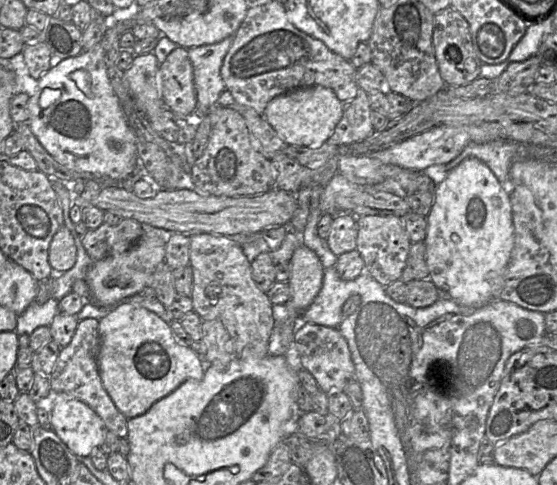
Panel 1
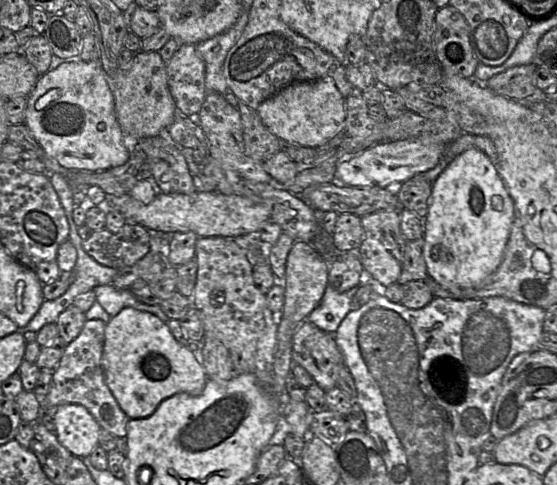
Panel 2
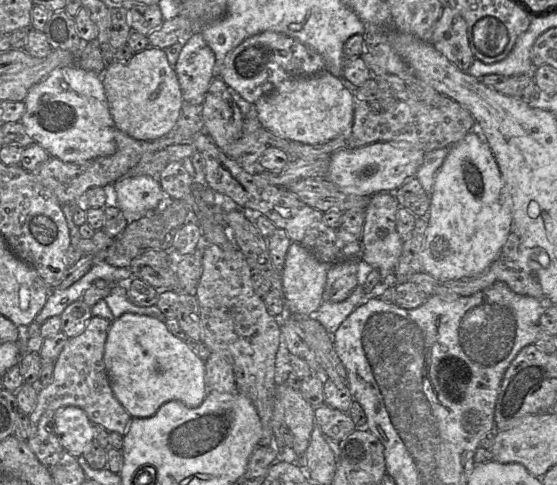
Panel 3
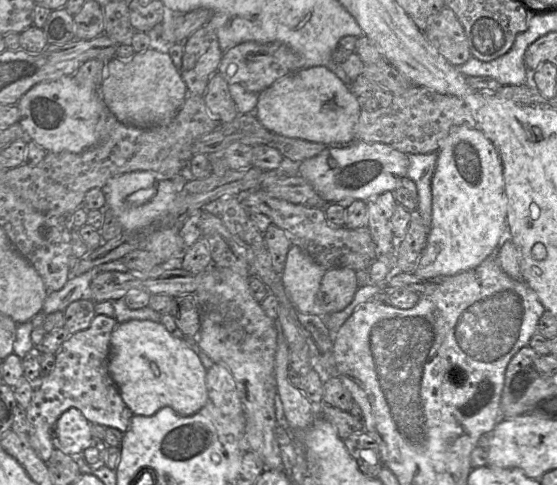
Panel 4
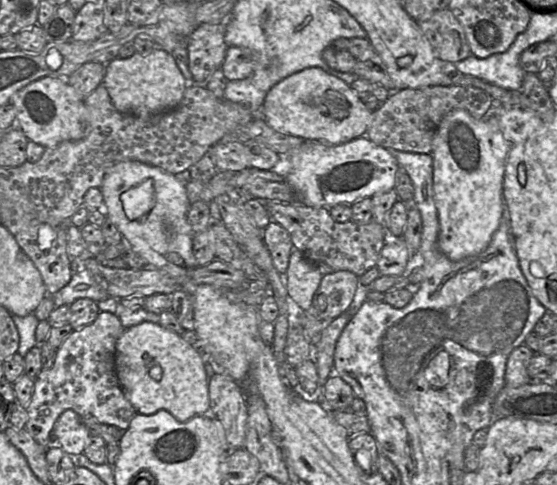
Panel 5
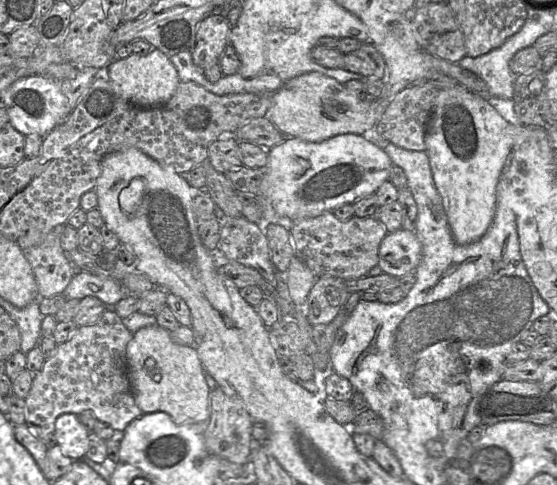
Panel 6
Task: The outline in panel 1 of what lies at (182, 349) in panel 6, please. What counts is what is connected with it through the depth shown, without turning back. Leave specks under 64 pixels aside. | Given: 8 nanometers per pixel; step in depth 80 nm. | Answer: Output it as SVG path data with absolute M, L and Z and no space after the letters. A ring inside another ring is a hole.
M119 303L99 320L100 345L97 362L102 384L118 410L127 418L147 412L160 398L167 396L188 379L202 379L206 364L189 347L179 344L169 324L154 312L132 303Z

